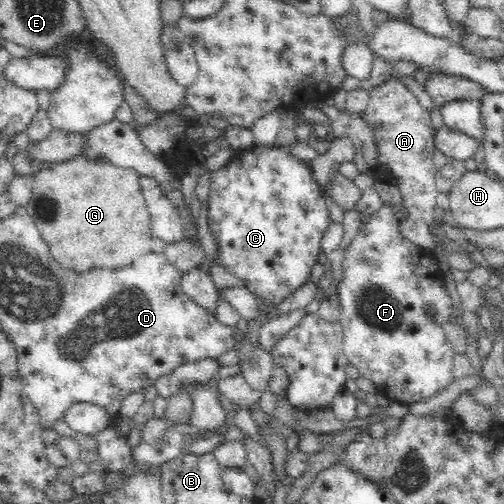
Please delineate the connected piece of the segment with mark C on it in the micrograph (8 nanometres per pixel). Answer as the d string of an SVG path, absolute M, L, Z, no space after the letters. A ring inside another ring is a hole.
M254 144L248 149L233 151L231 159L210 174L207 198L207 224L219 236L219 259L225 270L245 281L260 301L277 306L310 280L310 270L320 254L323 234L330 222L324 201L324 188L318 185L307 163L280 146Z

